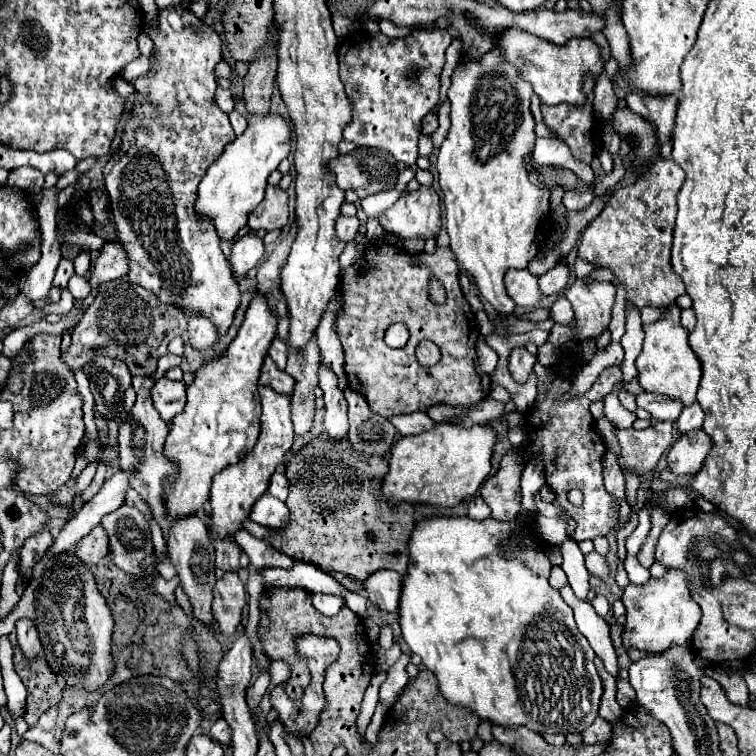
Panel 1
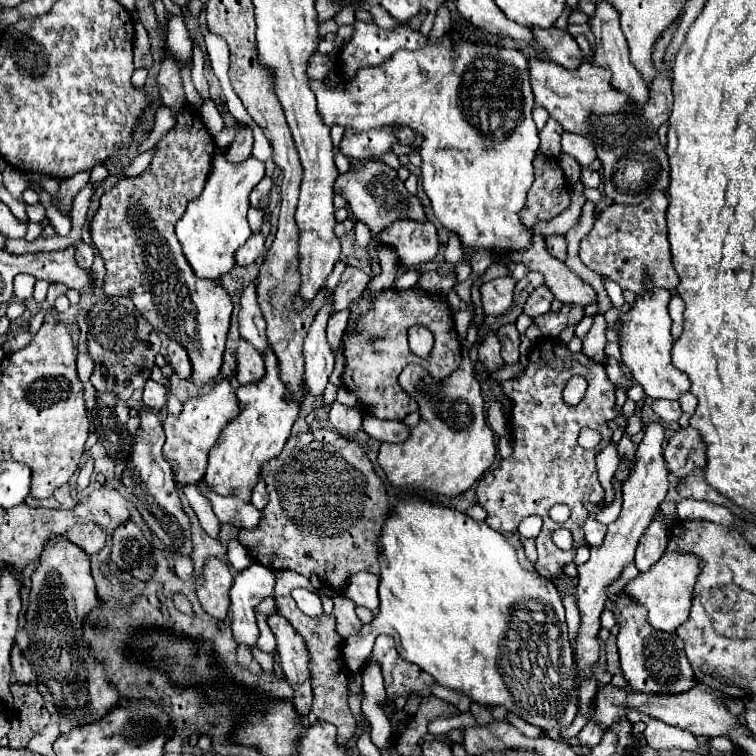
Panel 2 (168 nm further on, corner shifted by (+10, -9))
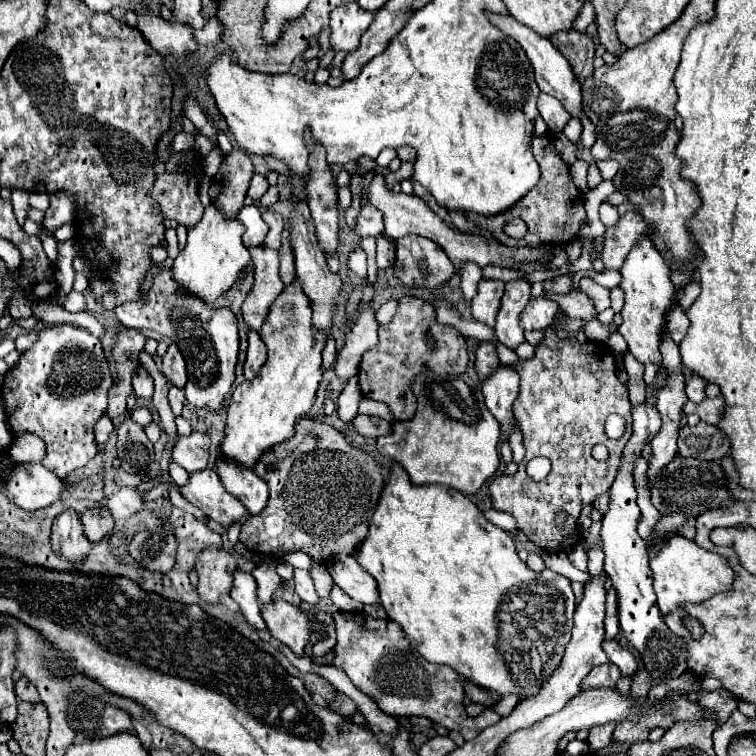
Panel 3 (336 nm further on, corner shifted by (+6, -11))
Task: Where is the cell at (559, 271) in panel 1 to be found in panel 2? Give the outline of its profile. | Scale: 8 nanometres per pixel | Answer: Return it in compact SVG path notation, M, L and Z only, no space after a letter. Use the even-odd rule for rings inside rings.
M540 285L538 289L534 289L524 305L524 313L528 317L536 317L536 315L542 315L546 311L550 311L550 305L554 301L554 295L550 289L546 289L546 285Z

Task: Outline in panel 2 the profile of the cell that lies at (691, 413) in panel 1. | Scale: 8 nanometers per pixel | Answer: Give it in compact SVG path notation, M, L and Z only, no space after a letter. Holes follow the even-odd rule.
M690 391L684 393L678 401L680 401L680 407L682 407L682 417L678 419L678 425L680 425L682 429L686 429L686 427L690 425L688 421L690 421L690 417L692 417L694 411L696 411L696 403L698 403L698 401L696 401L696 397L694 397Z

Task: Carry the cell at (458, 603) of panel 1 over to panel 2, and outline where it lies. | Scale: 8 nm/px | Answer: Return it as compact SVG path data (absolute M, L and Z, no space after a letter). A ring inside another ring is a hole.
M412 497L412 499L404 499L396 507L396 513L392 513L392 517L388 517L388 521L386 521L386 525L382 529L380 545L382 545L382 555L378 557L380 559L380 589L378 589L378 593L380 593L380 613L375 616L370 624L364 625L356 635L352 635L352 637L348 637L344 641L344 661L346 661L348 669L362 671L362 667L366 665L366 661L368 661L368 657L372 653L374 639L380 633L388 633L388 635L394 635L396 649L398 649L402 659L412 661L418 667L422 667L442 687L464 693L466 697L470 697L472 703L478 703L478 705L484 705L484 707L502 705L510 713L520 717L522 721L540 727L550 739L554 739L556 733L560 735L560 731L564 727L572 725L574 717L580 713L580 707L578 707L580 699L578 699L578 685L576 685L576 671L574 671L574 649L572 649L572 645L568 641L562 597L560 597L558 589L554 587L554 583L550 579L546 579L546 577L540 577L536 573L536 569L532 567L532 563L526 559L518 531L500 533L500 531L490 529L484 521L478 523L478 521L466 517L464 513L460 513L456 509L436 505L436 503L426 503L426 501L418 499L418 497Z

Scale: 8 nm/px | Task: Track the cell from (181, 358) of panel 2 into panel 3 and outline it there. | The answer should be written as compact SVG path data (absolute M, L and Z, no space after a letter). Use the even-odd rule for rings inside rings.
M174 343L168 347L168 351L162 357L162 373L166 375L166 379L176 385L176 387L184 387L186 385L186 363L182 359L182 353L178 351L178 347L174 347Z

